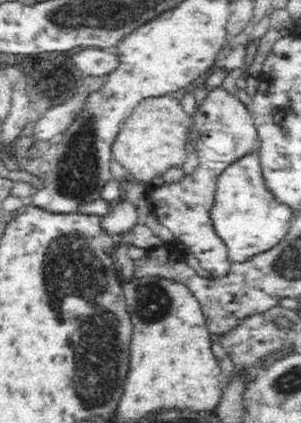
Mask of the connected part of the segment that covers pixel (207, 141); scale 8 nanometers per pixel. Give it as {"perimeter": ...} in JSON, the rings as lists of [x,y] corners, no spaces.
{"perimeter":[[[221,87],[213,89],[203,100],[194,115],[192,145],[197,156],[197,166],[191,174],[186,174],[180,182],[164,183],[155,188],[147,201],[157,221],[167,227],[181,244],[197,257],[201,268],[215,278],[225,276],[231,268],[226,244],[217,237],[210,210],[214,204],[216,184],[219,175],[231,164],[255,153],[260,147],[258,133],[248,107],[248,101],[241,95],[228,94]]]}

